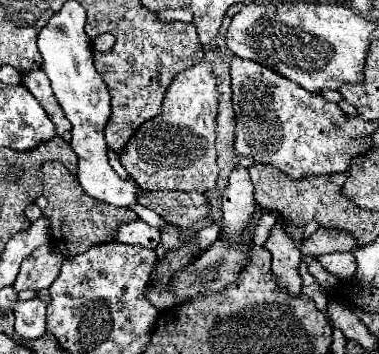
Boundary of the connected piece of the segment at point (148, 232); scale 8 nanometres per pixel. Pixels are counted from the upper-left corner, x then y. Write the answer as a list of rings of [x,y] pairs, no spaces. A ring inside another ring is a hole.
[[[131,221],[119,227],[115,241],[124,244],[143,245],[151,251],[157,249],[160,242],[160,231],[142,221]]]

